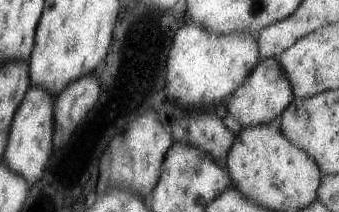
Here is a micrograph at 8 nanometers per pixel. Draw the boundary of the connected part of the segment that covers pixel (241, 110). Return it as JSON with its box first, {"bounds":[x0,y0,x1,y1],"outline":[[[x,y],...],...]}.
{"bounds":[226,58,294,128],"outline":[[[273,58],[272,60],[261,60],[252,74],[238,85],[238,88],[232,92],[232,96],[226,100],[226,110],[238,120],[241,127],[246,128],[252,124],[270,124],[278,116],[283,116],[283,112],[294,99],[294,92],[286,78],[286,72],[282,72],[278,59]]]}

